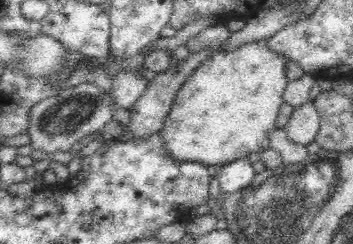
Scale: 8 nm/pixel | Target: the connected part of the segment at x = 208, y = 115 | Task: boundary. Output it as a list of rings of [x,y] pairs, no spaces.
[[[268,39],[253,41],[230,51],[218,50],[210,55],[182,84],[158,133],[168,155],[178,162],[225,165],[268,150],[270,134],[275,129],[275,120],[283,103],[283,94],[289,82],[286,77],[287,59],[283,54],[270,51]]]

